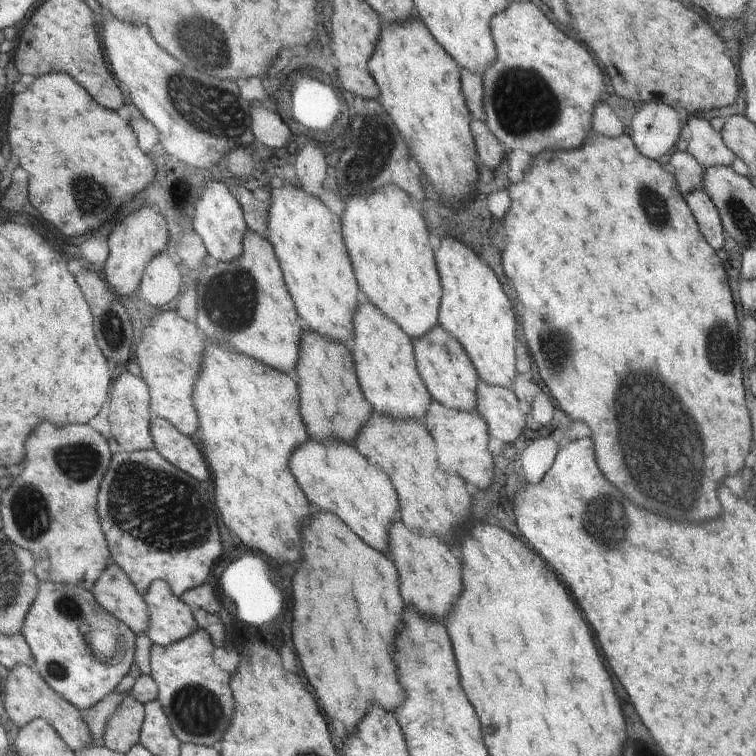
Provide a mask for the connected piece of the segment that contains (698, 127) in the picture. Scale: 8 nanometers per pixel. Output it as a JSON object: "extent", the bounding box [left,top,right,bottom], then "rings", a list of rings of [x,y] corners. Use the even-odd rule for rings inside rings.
{"extent":[685,116,735,169],"rings":[[[685,116],[685,136],[688,138],[687,152],[704,169],[717,165],[730,166],[735,154],[724,144],[720,132],[716,132],[710,121],[700,116]]]}

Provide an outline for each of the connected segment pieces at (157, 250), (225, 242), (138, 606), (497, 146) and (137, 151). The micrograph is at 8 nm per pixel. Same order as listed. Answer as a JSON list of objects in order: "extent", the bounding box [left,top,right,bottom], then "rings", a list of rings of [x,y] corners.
[{"extent":[105,206,170,299],"rings":[[[153,206],[142,207],[127,216],[116,225],[108,238],[111,244],[111,255],[105,267],[108,282],[120,295],[138,299],[139,286],[144,280],[148,264],[166,249],[170,237],[169,222],[165,214]]]},{"extent":[195,179,247,261],"rings":[[[210,179],[203,188],[195,216],[196,230],[202,235],[210,255],[218,260],[233,261],[244,252],[244,236],[247,232],[244,213],[239,202],[219,179]]]},{"extent":[93,562,152,634],"rings":[[[115,562],[93,588],[97,602],[126,623],[136,634],[146,632],[152,622],[149,602],[130,575]]]},{"extent":[470,118,504,168],"rings":[[[472,118],[470,130],[476,142],[476,152],[488,168],[496,168],[504,158],[501,142],[490,132],[484,121]]]},{"extent":[10,72,157,236],"rings":[[[54,72],[54,74],[46,74],[46,76],[40,75],[40,78],[26,90],[22,91],[22,94],[18,94],[16,102],[14,102],[14,108],[12,108],[12,122],[10,122],[10,144],[16,152],[16,156],[20,156],[20,164],[30,172],[32,176],[32,182],[30,182],[31,188],[31,201],[33,205],[52,222],[56,224],[62,232],[66,232],[68,236],[82,236],[86,232],[92,232],[92,230],[98,230],[104,222],[108,222],[116,212],[120,212],[120,208],[128,202],[133,196],[136,197],[138,193],[146,190],[148,186],[152,185],[154,178],[157,178],[157,164],[153,161],[153,158],[142,150],[138,138],[136,138],[135,130],[131,125],[129,119],[125,119],[118,111],[108,110],[104,106],[100,106],[92,94],[72,78],[71,74],[62,74],[62,72]]]}]

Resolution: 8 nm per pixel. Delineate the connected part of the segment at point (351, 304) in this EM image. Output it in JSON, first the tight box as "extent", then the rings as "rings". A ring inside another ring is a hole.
{"extent":[267,187,358,340],"rings":[[[302,187],[269,188],[271,201],[267,220],[267,237],[273,243],[277,258],[280,260],[281,269],[284,271],[285,283],[293,302],[298,302],[298,314],[304,326],[310,330],[320,332],[322,336],[328,336],[334,340],[348,340],[352,338],[352,316],[358,306],[358,282],[354,278],[352,270],[352,258],[348,247],[344,246],[345,238],[342,238],[342,226],[340,218],[328,210],[326,204],[322,204],[320,198],[308,194]]]}

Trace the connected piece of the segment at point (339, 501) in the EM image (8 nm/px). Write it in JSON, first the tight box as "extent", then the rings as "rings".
{"extent":[294,438,398,555],"rings":[[[334,438],[334,442],[318,442],[312,440],[294,454],[294,474],[298,474],[298,482],[302,482],[302,490],[310,494],[310,502],[318,510],[334,510],[342,522],[354,526],[354,534],[360,534],[364,542],[370,542],[376,550],[386,555],[388,546],[388,526],[396,518],[398,498],[392,488],[390,478],[376,466],[370,466],[368,460],[352,448],[352,444]]]}

